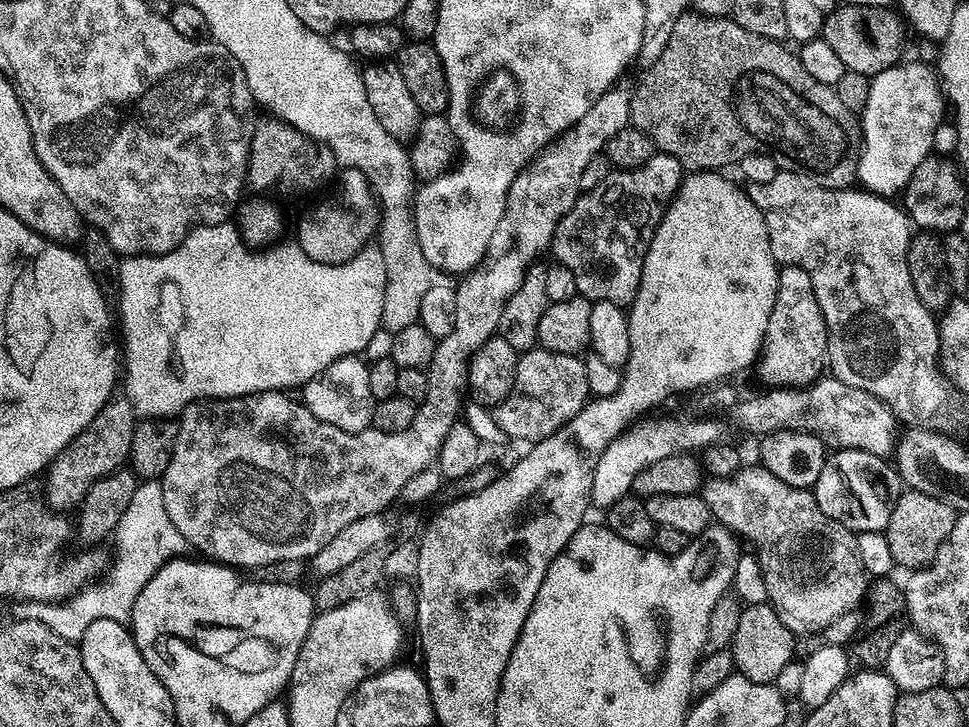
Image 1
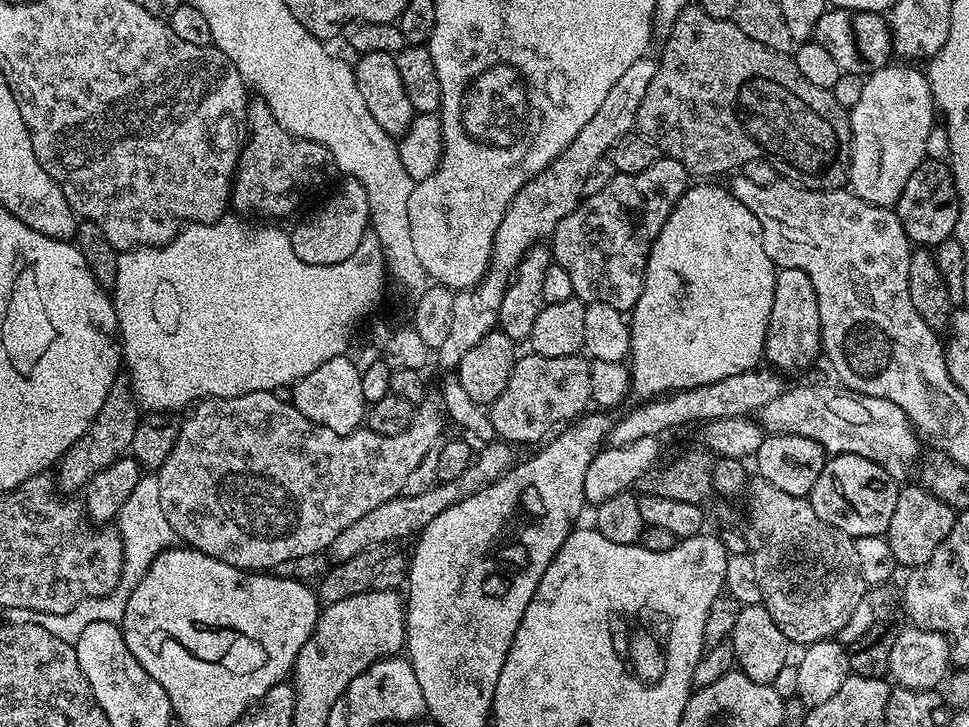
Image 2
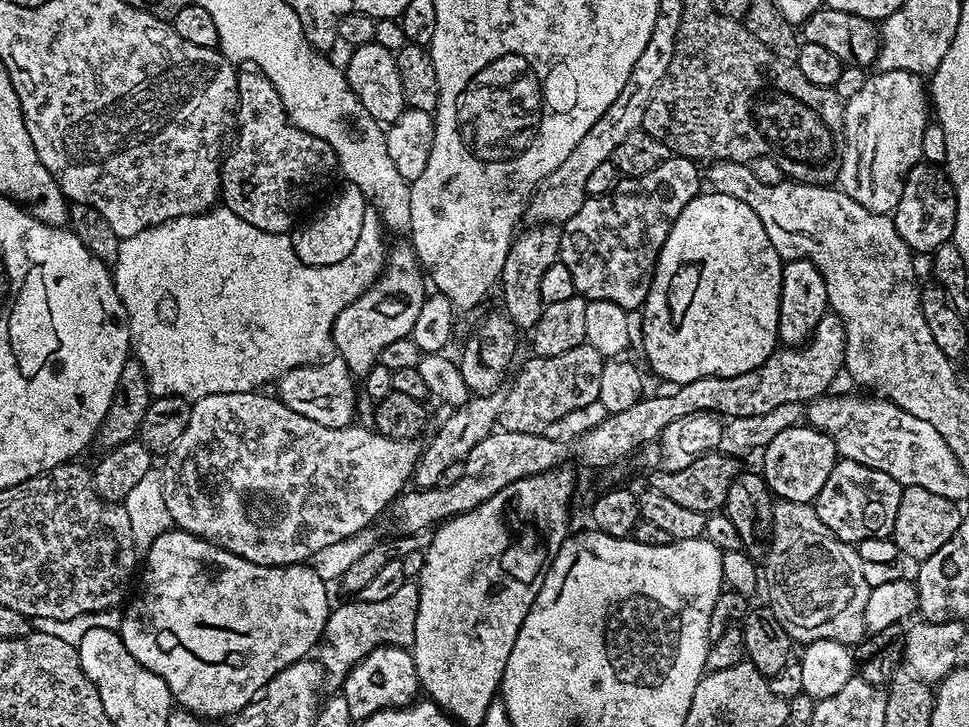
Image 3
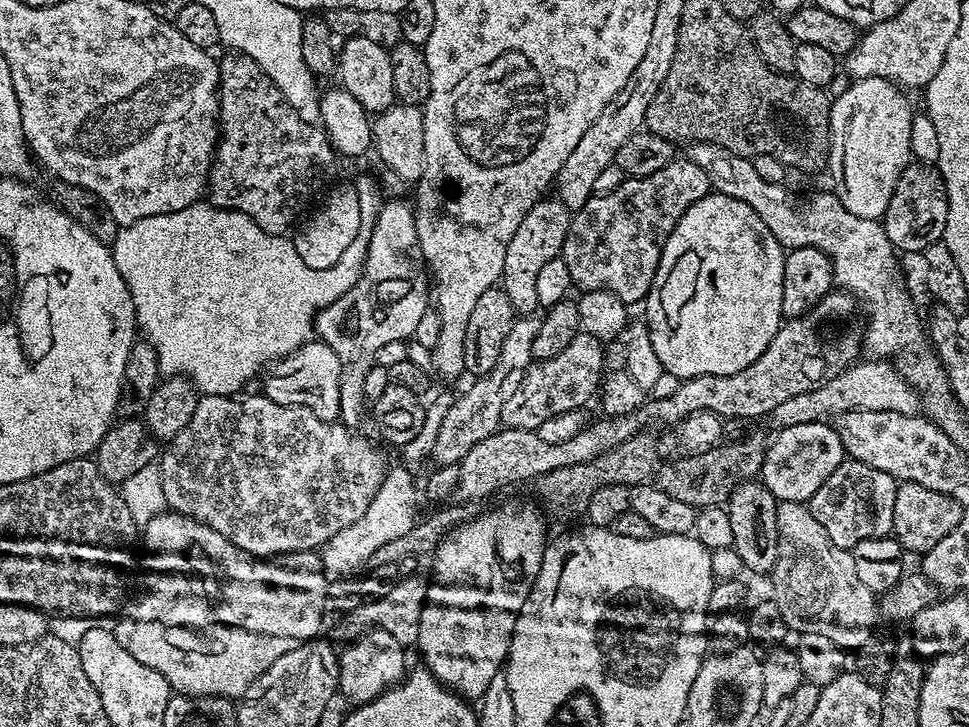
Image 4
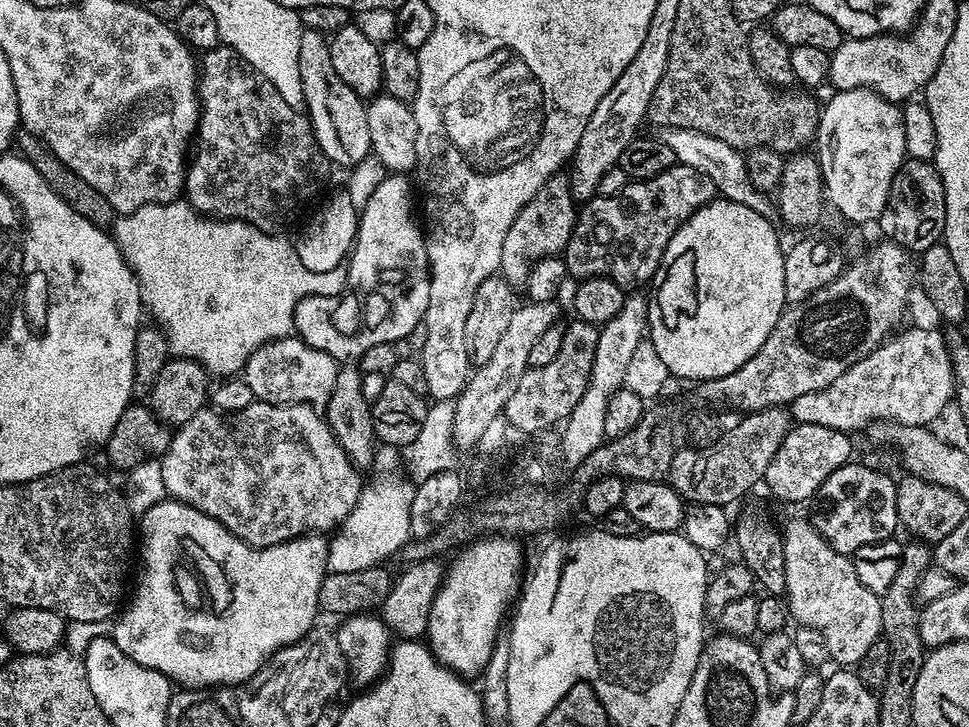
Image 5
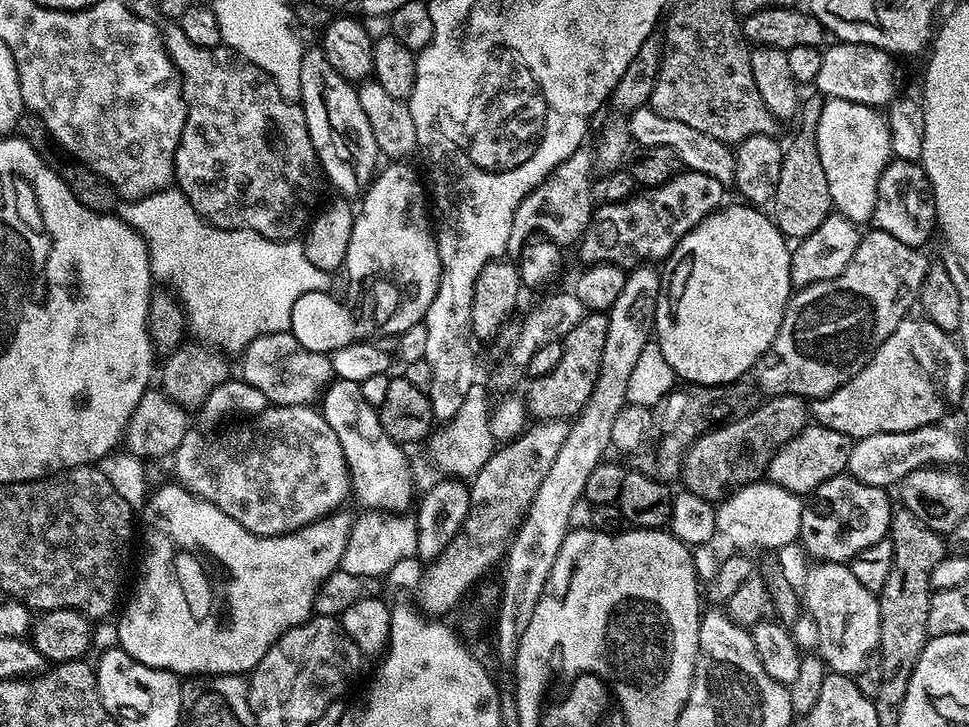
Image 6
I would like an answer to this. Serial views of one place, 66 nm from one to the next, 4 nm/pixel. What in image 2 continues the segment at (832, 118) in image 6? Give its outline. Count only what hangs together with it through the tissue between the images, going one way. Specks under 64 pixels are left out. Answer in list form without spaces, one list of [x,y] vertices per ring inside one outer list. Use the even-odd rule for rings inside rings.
[[[889,64],[869,75],[862,95],[849,111],[852,162],[849,187],[872,205],[893,207],[917,166],[927,157],[928,136],[936,125],[936,107],[927,75],[910,64]]]

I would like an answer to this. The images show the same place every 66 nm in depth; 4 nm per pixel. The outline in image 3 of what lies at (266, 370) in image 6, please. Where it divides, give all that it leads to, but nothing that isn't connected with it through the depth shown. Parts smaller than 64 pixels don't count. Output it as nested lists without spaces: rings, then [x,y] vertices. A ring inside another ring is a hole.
[[[332,354],[315,364],[304,364],[300,368],[290,370],[285,376],[280,377],[278,387],[278,399],[283,404],[290,406],[290,410],[302,414],[302,418],[318,422],[318,426],[347,428],[355,421],[352,419],[356,416],[358,384],[339,354]]]

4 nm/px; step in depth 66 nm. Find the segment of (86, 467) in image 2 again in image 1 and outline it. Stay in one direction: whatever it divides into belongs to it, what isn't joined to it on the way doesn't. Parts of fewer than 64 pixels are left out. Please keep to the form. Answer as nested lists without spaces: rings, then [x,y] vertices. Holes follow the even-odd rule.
[[[116,398],[104,404],[90,425],[84,427],[45,469],[42,495],[46,506],[58,514],[77,509],[94,481],[109,476],[125,465],[135,425],[136,415],[127,399]]]

